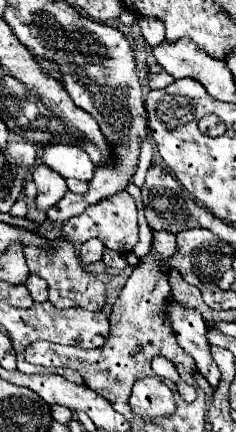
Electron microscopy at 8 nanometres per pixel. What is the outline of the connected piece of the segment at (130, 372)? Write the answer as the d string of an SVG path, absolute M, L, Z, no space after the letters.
M156 231L150 255L140 259L138 267L134 267L132 275L126 281L126 287L122 289L120 297L116 299L112 313L110 313L110 333L106 337L106 343L98 349L78 349L78 347L60 347L58 343L48 343L48 341L36 341L24 351L24 359L34 365L44 365L44 367L70 367L76 369L86 385L108 399L112 407L120 413L126 415L126 403L132 391L134 381L142 377L154 377L154 371L150 367L152 359L162 355L174 363L178 369L180 377L188 385L196 385L192 379L192 357L184 353L174 335L172 327L162 319L162 303L170 295L168 287L168 277L160 271L160 263L168 263L172 257L172 251L176 251L176 235L170 231Z

